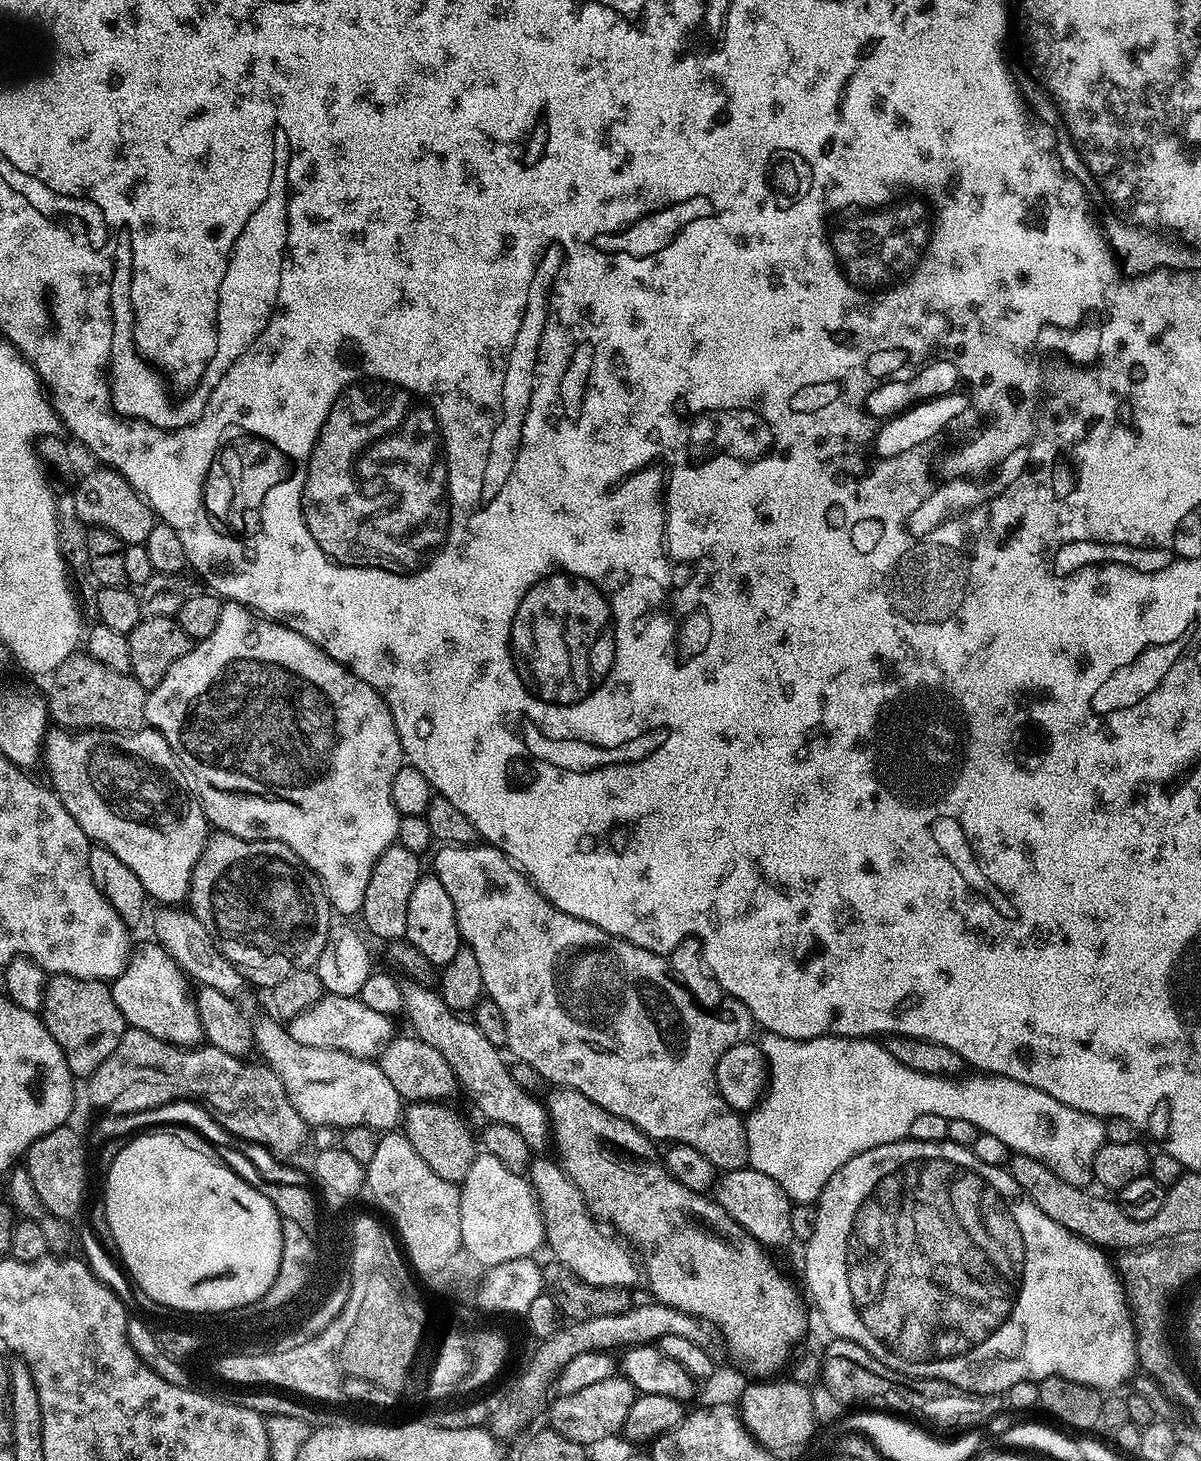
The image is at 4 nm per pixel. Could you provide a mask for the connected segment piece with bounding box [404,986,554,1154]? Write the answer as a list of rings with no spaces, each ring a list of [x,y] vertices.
[[[416,986],[411,990],[405,993],[404,1010],[408,1012],[413,1033],[442,1054],[454,1070],[457,1083],[474,1094],[476,1104],[487,1121],[512,1126],[534,1154],[547,1153],[544,1151],[548,1148],[548,1140],[550,1144],[554,1136],[547,1107],[541,1101],[539,1103],[533,1093],[528,1093],[514,1082],[511,1067],[507,1062],[505,1064],[501,1051],[482,1036],[473,1021],[466,1022],[464,1020],[467,1019],[452,1012],[439,991],[428,986]]]

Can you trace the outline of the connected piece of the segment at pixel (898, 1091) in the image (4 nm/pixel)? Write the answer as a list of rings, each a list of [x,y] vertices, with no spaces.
[[[764,1032],[761,1037],[759,1037],[758,1043],[764,1055],[764,1060],[768,1064],[768,1079],[762,1099],[755,1108],[747,1113],[744,1120],[744,1133],[748,1143],[748,1164],[754,1170],[766,1174],[766,1178],[774,1178],[774,1182],[778,1182],[778,1186],[782,1186],[784,1193],[796,1204],[815,1205],[819,1201],[826,1182],[830,1182],[834,1170],[846,1166],[846,1162],[850,1162],[850,1158],[854,1158],[859,1152],[874,1150],[874,1146],[882,1146],[905,1139],[910,1130],[910,1125],[914,1123],[914,1118],[918,1118],[922,1114],[939,1114],[940,1117],[946,1118],[948,1121],[954,1118],[963,1118],[966,1122],[974,1122],[974,1126],[978,1126],[980,1133],[994,1134],[994,1138],[1002,1138],[1002,1142],[1013,1153],[1038,1158],[1047,1168],[1054,1170],[1054,1174],[1058,1174],[1058,1178],[1062,1178],[1079,1188],[1093,1183],[1092,1163],[1094,1162],[1094,1154],[1098,1154],[1098,1150],[1106,1143],[1104,1138],[1105,1121],[1101,1117],[1091,1116],[1082,1110],[1074,1110],[1074,1106],[1066,1106],[1066,1102],[1058,1102],[1058,1098],[1050,1098],[1050,1094],[1038,1090],[1034,1086],[1026,1086],[1017,1080],[991,1074],[980,1074],[977,1075],[978,1078],[970,1080],[968,1080],[969,1078],[946,1080],[937,1076],[918,1074],[918,1070],[910,1070],[907,1066],[902,1066],[902,1062],[898,1062],[898,1058],[894,1058],[894,1054],[890,1054],[883,1043],[872,1038],[815,1036],[813,1040],[795,1040],[794,1038],[782,1038],[773,1032]]]

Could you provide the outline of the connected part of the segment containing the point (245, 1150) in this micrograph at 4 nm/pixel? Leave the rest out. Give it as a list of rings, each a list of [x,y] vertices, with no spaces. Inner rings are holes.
[[[173,1102],[171,1104],[161,1104],[159,1106],[148,1106],[143,1110],[132,1110],[129,1116],[104,1116],[96,1125],[92,1132],[97,1136],[100,1142],[114,1139],[116,1136],[125,1136],[139,1133],[141,1130],[151,1129],[153,1126],[172,1126],[168,1124],[175,1123],[176,1126],[182,1126],[186,1120],[192,1120],[192,1130],[201,1132],[212,1144],[229,1144],[240,1156],[245,1156],[252,1163],[252,1168],[257,1172],[260,1180],[269,1180],[278,1182],[282,1186],[305,1186],[310,1180],[309,1173],[300,1168],[291,1168],[291,1163],[285,1162],[281,1157],[275,1156],[269,1148],[264,1148],[261,1144],[255,1144],[249,1140],[243,1140],[241,1136],[233,1136],[218,1121],[212,1119],[212,1115],[205,1112],[201,1105],[195,1102]]]

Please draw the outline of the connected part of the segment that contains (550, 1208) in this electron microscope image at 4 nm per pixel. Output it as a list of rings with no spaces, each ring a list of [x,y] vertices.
[[[548,1158],[533,1159],[527,1173],[527,1179],[536,1189],[541,1211],[544,1213],[546,1227],[546,1244],[554,1255],[555,1263],[564,1265],[578,1278],[590,1282],[594,1286],[610,1286],[611,1288],[633,1287],[636,1279],[641,1279],[642,1272],[636,1269],[628,1248],[623,1239],[615,1240],[610,1233],[604,1232],[599,1219],[590,1211],[578,1186],[570,1179],[559,1163]]]

